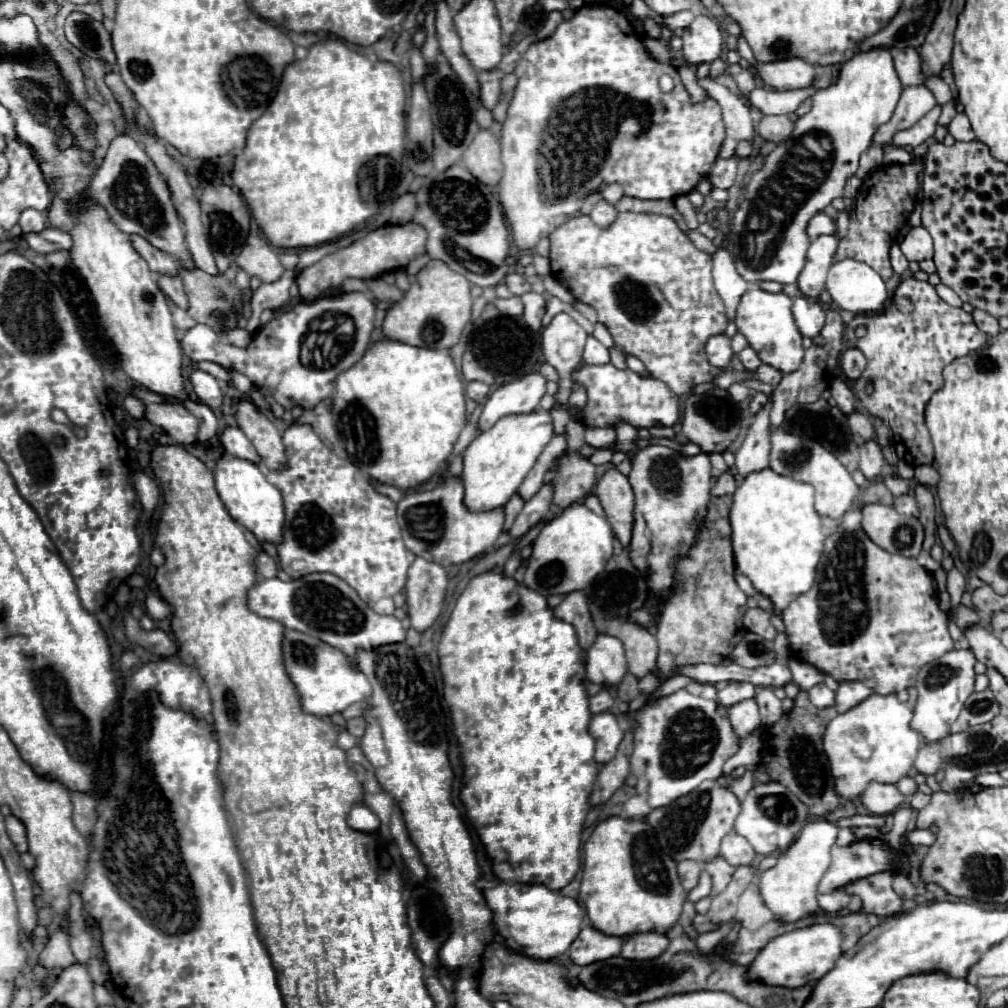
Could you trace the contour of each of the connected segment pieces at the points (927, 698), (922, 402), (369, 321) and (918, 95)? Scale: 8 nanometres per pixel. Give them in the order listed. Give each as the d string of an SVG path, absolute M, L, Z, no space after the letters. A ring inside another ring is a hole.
M962 648L946 652L938 660L920 668L916 678L918 700L914 706L914 718L910 722L910 728L916 730L928 742L938 742L950 734L950 724L956 720L960 708L964 706L964 700L974 692L974 676L976 676L974 662L976 662L974 654Z
M906 278L906 280L900 282L900 286L898 286L898 290L892 298L890 308L886 308L884 312L878 312L878 314L854 316L854 320L846 326L844 338L846 338L846 346L862 350L862 354L866 356L866 362L868 362L862 376L852 384L852 392L860 398L860 402L868 410L868 414L872 414L876 418L882 418L892 428L892 444L896 448L898 458L904 460L906 464L910 464L912 468L922 466L922 464L932 464L934 450L932 450L928 428L924 424L926 404L932 398L932 394L938 392L944 384L942 368L946 364L950 364L952 360L982 348L986 344L984 332L980 332L976 328L972 316L966 314L962 308L948 306L936 294L934 286L930 286L928 282L918 282L914 278ZM856 324L866 326L866 336L864 338L856 338L856 334L854 334ZM868 382L872 382L872 386L874 386L874 400L872 400L872 394L866 394L866 384Z
M352 292L352 294L342 294L338 298L320 298L316 302L300 302L296 304L292 310L276 316L274 320L270 320L266 326L262 326L250 340L250 344L246 348L236 348L232 344L222 342L216 332L206 326L206 324L196 324L194 328L190 328L182 340L180 340L180 348L182 352L192 360L192 362L214 362L220 364L226 370L236 370L244 376L248 376L254 386L266 396L272 396L282 408L292 410L296 406L308 410L314 408L316 404L320 404L322 400L330 398L334 392L334 380L340 372L352 368L366 352L368 344L370 344L370 334L374 330L374 300L370 298L370 294L360 294L360 292ZM324 312L332 312L332 314L346 314L352 316L354 324L356 324L356 336L352 342L352 348L348 350L348 358L346 362L336 364L330 370L324 372L316 372L312 368L304 368L300 364L300 340L308 330L308 324L322 316Z
M926 86L904 88L902 96L900 96L900 100L896 104L896 110L894 110L892 118L876 130L872 142L878 144L878 146L890 144L892 136L898 130L906 130L906 128L914 126L928 110L934 108L934 104L936 104L936 100L934 100L932 92Z

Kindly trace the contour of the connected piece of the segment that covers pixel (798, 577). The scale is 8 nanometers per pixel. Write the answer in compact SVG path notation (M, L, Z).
M770 468L746 476L734 492L730 524L736 566L772 602L776 616L782 616L782 610L814 584L816 566L828 538L822 518L828 516L818 516L814 510L814 488L810 484L780 476Z

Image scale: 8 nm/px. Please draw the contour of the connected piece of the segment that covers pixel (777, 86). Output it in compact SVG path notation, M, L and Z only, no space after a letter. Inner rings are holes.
M800 58L776 60L772 64L756 62L754 68L762 76L764 84L772 86L778 92L808 88L808 86L812 86L812 82L816 78L816 68Z

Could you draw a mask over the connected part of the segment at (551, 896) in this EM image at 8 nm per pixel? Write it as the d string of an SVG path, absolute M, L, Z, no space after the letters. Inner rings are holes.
M500 882L494 888L482 890L488 908L492 910L492 928L504 936L508 946L536 960L552 960L562 956L580 932L584 910L574 898L560 896L544 884L508 884Z

